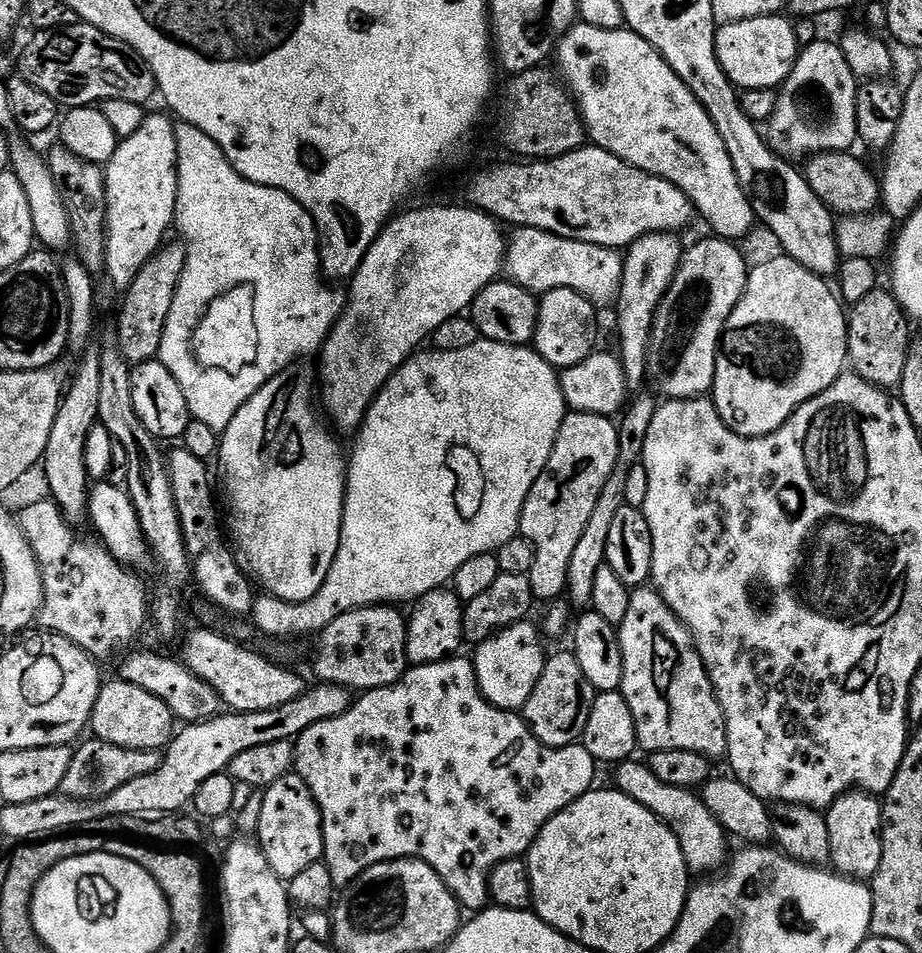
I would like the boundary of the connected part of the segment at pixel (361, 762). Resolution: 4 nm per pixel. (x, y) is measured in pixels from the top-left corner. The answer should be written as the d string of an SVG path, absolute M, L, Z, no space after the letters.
M449 658L437 664L417 664L408 671L396 684L388 684L385 688L370 688L361 698L353 699L352 706L347 708L338 718L330 718L326 722L318 722L310 726L295 741L295 771L299 774L316 799L320 808L320 817L324 823L323 863L328 865L332 875L332 883L336 886L349 884L354 877L362 875L366 869L375 864L385 864L387 860L406 860L415 858L424 861L446 882L446 886L456 895L461 909L480 910L489 903L488 876L492 867L502 860L514 860L523 857L532 849L532 844L540 837L544 824L554 818L554 814L570 806L578 798L593 791L596 780L598 762L586 750L583 743L577 742L565 748L551 748L543 744L528 728L523 715L507 712L495 706L480 694L480 683L476 677L476 665L471 659Z

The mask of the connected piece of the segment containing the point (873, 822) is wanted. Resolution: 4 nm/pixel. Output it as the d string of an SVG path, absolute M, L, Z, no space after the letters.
M849 790L828 805L824 821L830 838L831 867L853 880L871 881L878 866L882 866L884 810L881 801L873 793Z

